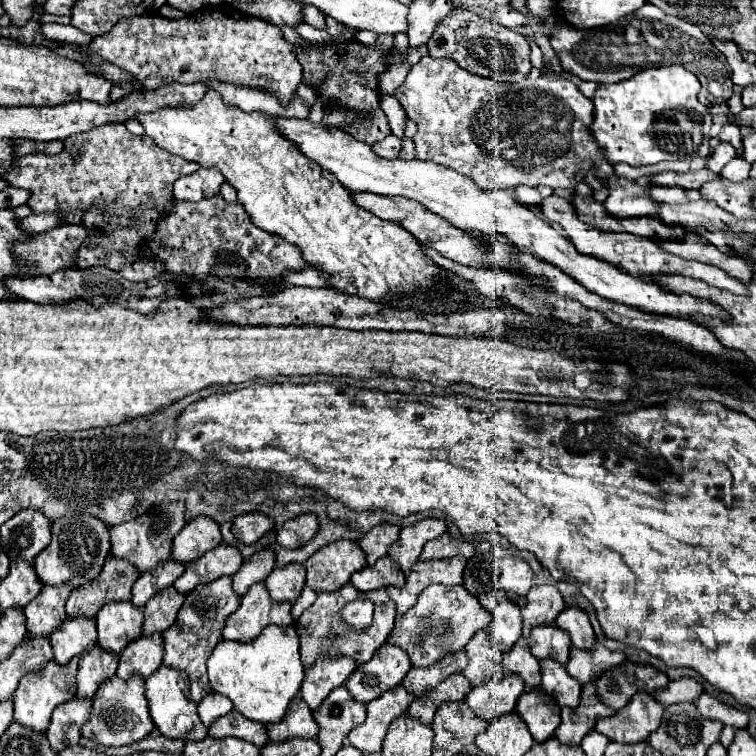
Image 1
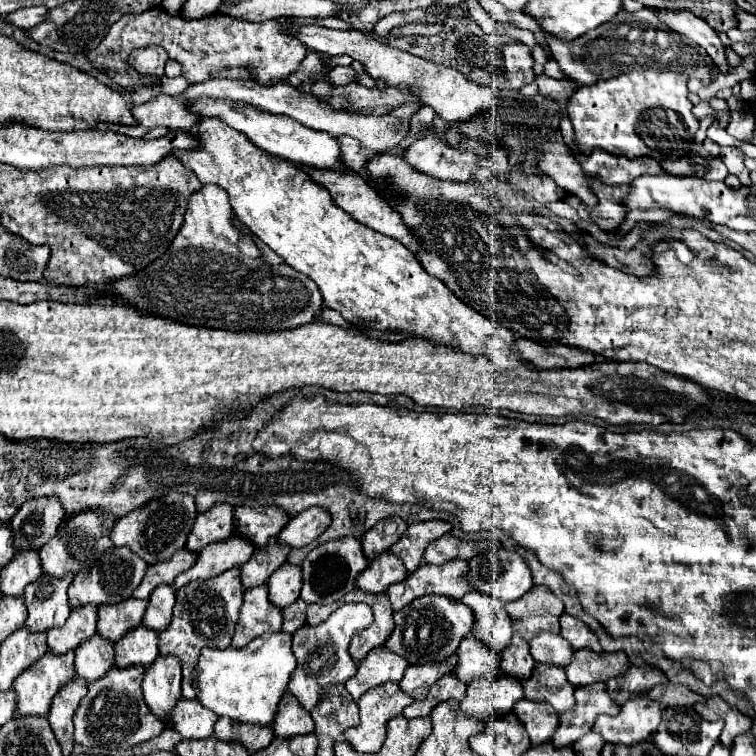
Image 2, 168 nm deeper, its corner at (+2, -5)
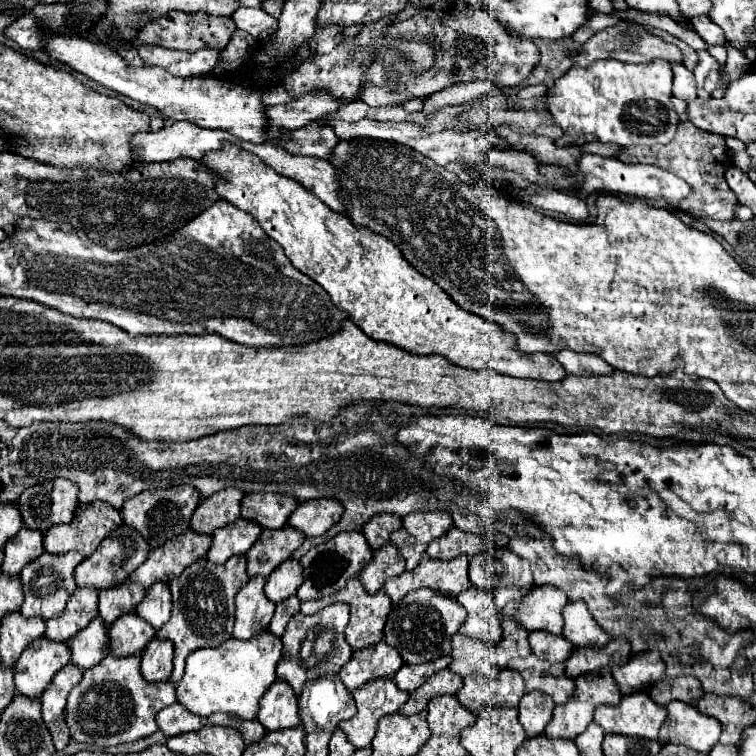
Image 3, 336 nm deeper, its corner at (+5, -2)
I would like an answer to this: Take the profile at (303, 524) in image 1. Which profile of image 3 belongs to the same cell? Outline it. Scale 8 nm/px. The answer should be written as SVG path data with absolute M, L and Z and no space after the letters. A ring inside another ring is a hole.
M316 498L300 502L298 508L290 514L288 526L298 528L306 538L324 534L332 524L336 524L342 516L344 508L334 498Z

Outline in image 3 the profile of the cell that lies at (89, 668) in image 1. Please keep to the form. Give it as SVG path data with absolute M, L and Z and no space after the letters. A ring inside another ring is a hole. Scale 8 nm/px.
M100 616L94 618L84 630L80 630L70 640L70 650L72 650L72 664L78 666L80 670L88 670L96 666L100 660L104 660L110 654L108 630Z

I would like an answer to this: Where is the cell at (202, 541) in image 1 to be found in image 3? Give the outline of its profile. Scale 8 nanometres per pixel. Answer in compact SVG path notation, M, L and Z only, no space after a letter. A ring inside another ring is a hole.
M226 488L214 496L204 498L192 514L190 530L198 534L212 534L216 528L232 524L240 518L240 500L242 492L236 488Z

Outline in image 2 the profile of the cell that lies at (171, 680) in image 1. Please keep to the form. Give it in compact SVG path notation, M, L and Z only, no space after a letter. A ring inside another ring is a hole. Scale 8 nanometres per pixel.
M159 655L145 671L143 697L149 709L169 721L169 711L181 699L181 663L173 655Z

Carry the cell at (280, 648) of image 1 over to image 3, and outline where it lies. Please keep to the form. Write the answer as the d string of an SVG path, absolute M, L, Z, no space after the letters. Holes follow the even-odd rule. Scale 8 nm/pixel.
M262 632L246 642L230 638L218 648L194 650L186 658L184 678L176 686L176 698L192 714L202 718L226 712L244 720L254 720L260 698L276 682L276 666L282 658L282 640L272 632Z

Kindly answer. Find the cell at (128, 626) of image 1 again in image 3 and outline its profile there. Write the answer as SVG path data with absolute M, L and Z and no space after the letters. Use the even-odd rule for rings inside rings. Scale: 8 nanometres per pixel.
M124 582L118 588L110 588L110 590L100 592L98 612L100 612L100 618L104 620L104 624L110 626L120 616L134 612L136 606L142 602L144 592L146 590L140 584L134 584L134 582Z

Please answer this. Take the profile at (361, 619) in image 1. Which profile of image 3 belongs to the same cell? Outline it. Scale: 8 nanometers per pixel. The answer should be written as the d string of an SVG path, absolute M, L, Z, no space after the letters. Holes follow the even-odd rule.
M332 604L326 606L324 610L306 616L298 612L286 626L286 632L282 636L284 650L282 650L282 660L278 662L276 676L292 686L296 694L302 692L306 680L322 678L322 676L334 676L340 672L340 668L350 660L352 648L344 640L344 628L350 620L350 606L348 604Z

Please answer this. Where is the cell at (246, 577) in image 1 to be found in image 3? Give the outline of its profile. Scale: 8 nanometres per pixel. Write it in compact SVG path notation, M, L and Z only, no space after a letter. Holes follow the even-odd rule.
M294 528L262 530L258 542L248 550L248 576L270 576L304 542L304 536Z

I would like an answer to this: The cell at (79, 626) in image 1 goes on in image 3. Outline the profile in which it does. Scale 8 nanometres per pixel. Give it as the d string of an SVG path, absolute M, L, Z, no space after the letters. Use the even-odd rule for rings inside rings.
M76 588L70 596L62 616L46 620L46 638L56 642L68 642L74 634L90 624L98 616L98 592L92 588Z

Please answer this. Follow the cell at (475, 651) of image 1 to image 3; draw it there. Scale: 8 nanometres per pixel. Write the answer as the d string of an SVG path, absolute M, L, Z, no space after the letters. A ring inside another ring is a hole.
M456 634L452 638L452 664L448 666L458 676L484 674L486 678L498 676L494 648L482 640Z

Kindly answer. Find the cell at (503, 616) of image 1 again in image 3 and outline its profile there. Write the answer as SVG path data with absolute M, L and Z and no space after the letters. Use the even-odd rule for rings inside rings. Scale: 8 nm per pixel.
M468 588L456 596L456 600L466 608L466 622L460 626L460 634L484 640L490 646L502 640L502 620L490 592L482 588Z

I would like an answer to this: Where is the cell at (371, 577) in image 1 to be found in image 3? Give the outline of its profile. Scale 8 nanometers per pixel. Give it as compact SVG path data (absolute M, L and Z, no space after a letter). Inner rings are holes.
M386 544L374 552L374 558L370 560L370 564L366 564L362 568L358 578L364 584L366 592L374 594L374 592L382 590L382 586L388 578L394 578L394 576L402 574L404 570L406 570L404 560L402 560L398 548L392 544Z

